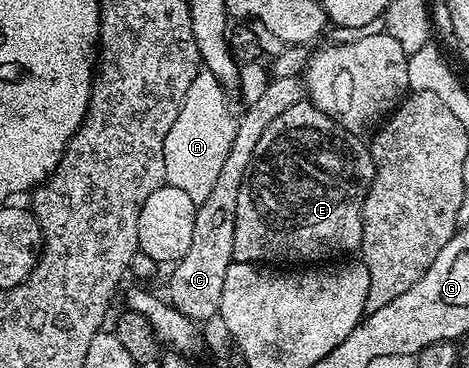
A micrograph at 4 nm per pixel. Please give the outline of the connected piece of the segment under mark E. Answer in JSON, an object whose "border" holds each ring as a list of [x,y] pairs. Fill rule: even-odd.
{"border":[[[307,99],[294,103],[282,115],[278,115],[262,132],[254,150],[254,172],[250,184],[238,199],[233,261],[320,263],[325,259],[339,258],[344,255],[339,253],[347,249],[359,250],[362,207],[368,188],[376,177],[372,150],[364,140],[363,136],[346,131],[346,127],[339,125],[333,117],[326,115]]]}

